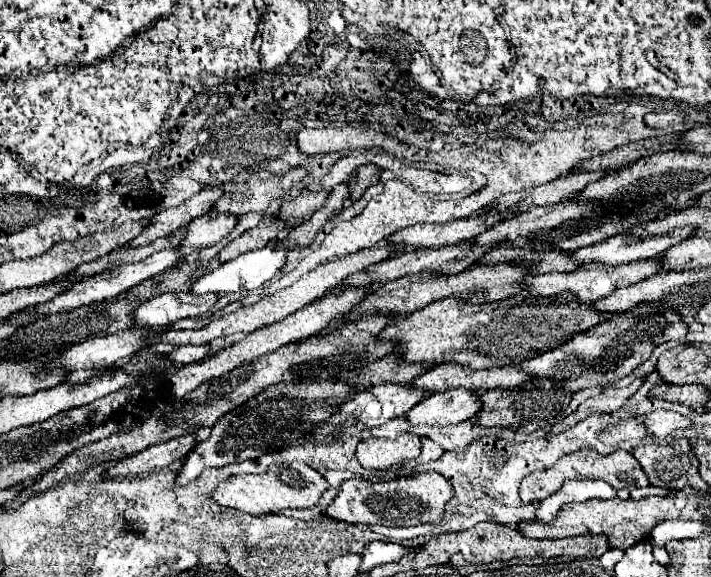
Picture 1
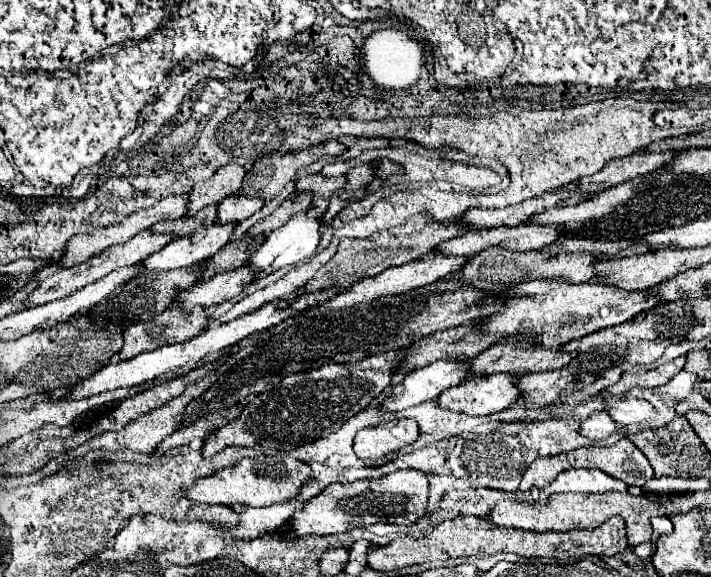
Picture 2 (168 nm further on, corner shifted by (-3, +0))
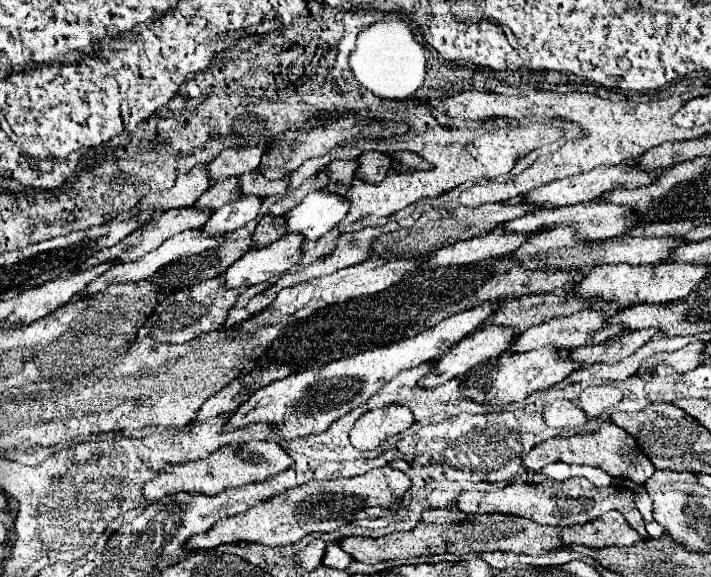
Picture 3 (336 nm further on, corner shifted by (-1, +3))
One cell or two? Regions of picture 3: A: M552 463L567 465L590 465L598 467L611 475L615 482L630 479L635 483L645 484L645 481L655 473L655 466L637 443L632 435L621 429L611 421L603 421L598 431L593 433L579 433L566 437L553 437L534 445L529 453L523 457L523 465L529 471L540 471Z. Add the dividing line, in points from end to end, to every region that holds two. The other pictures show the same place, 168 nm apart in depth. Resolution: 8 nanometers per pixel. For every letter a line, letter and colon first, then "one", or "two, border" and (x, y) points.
A: one

